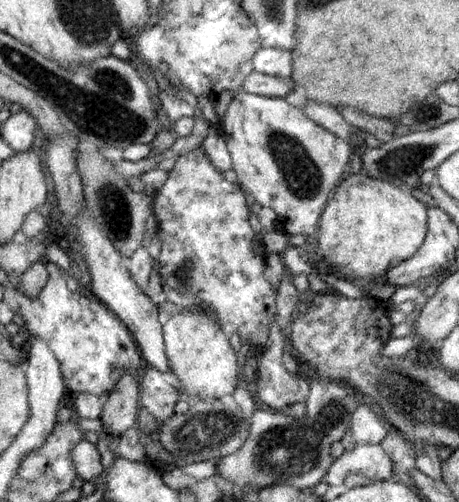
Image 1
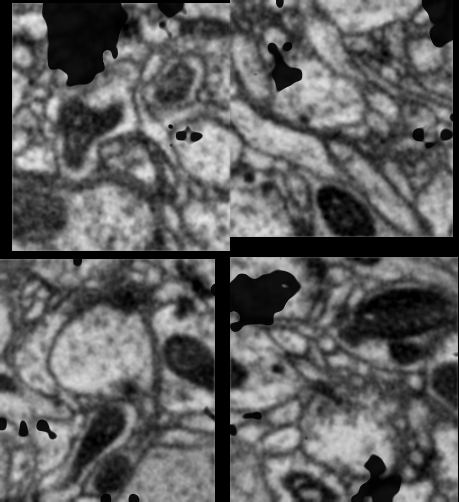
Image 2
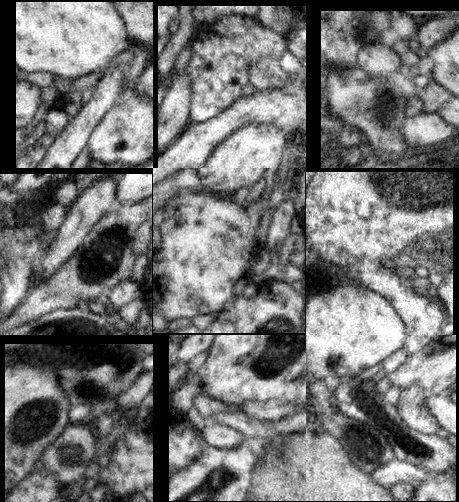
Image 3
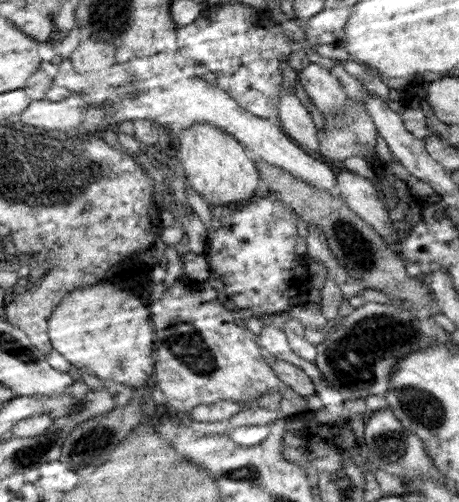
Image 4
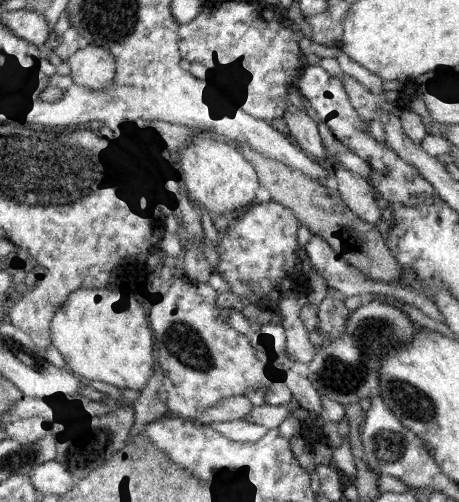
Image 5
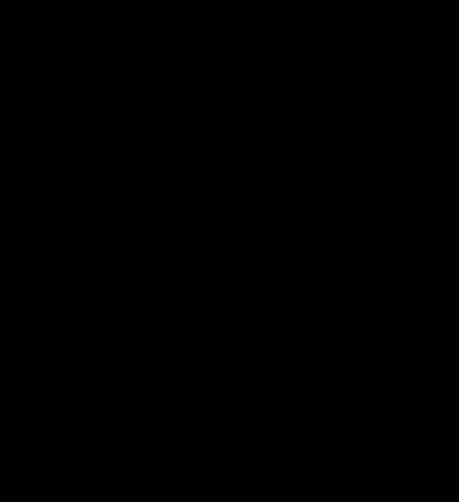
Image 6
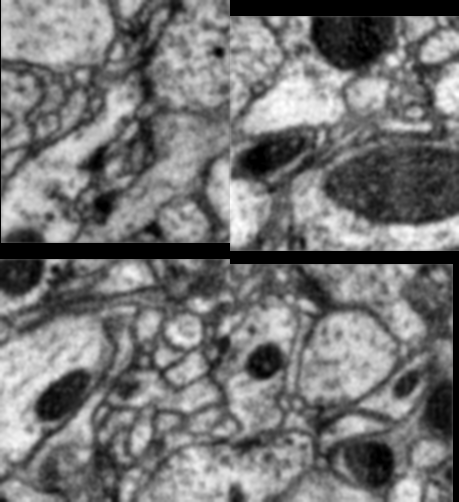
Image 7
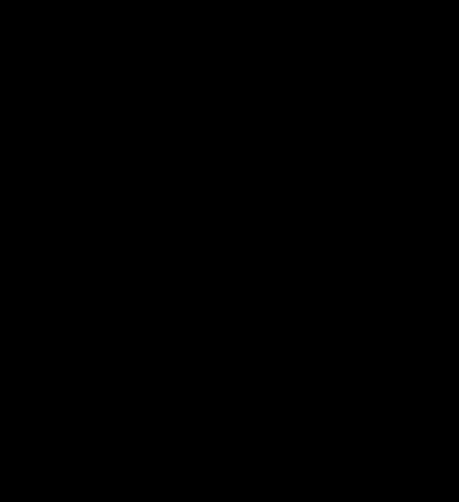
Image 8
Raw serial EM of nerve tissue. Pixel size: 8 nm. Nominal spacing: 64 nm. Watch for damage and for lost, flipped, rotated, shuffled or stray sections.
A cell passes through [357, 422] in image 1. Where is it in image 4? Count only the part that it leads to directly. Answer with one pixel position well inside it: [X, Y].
[48, 116]

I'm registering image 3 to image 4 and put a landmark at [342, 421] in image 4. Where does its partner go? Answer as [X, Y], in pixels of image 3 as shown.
[120, 430]

